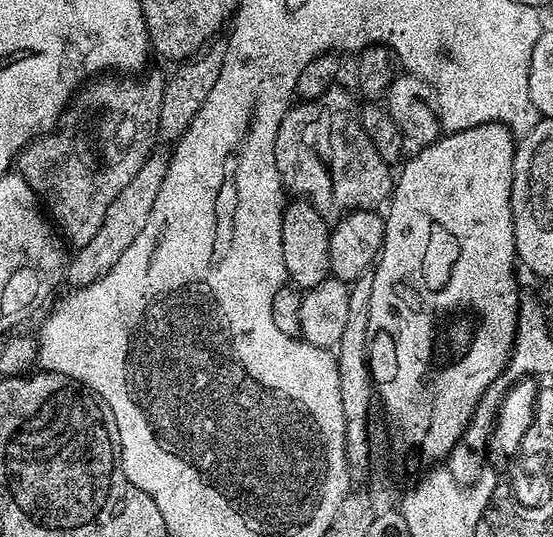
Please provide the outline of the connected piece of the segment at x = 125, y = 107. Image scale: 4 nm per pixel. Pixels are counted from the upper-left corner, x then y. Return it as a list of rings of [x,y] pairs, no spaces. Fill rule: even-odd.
[[[149,70],[133,77],[128,73],[108,73],[93,78],[84,84],[71,103],[64,108],[59,123],[51,131],[41,134],[25,145],[16,157],[18,174],[27,181],[37,199],[46,208],[51,222],[58,228],[59,234],[73,248],[79,249],[94,238],[98,228],[106,217],[106,209],[114,202],[114,197],[126,189],[126,184],[134,178],[134,173],[154,154],[160,130],[158,117],[162,113],[162,93],[165,76]]]

